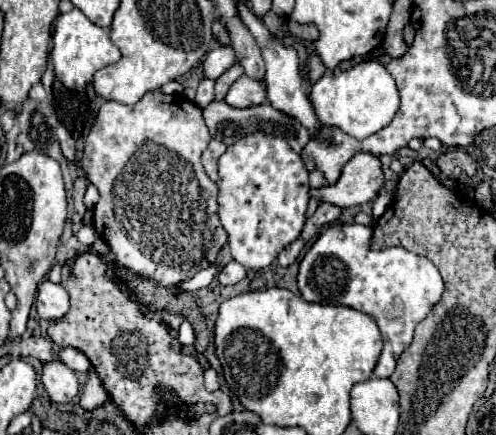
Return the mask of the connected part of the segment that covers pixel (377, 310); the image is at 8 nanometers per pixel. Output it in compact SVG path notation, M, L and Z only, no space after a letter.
M331 225L319 235L315 245L307 251L299 265L299 291L305 301L347 305L363 311L379 325L385 349L375 367L377 377L391 377L399 355L413 339L413 329L431 307L443 295L443 279L437 267L421 255L415 255L403 247L389 247L383 251L371 251L371 227L365 225Z

